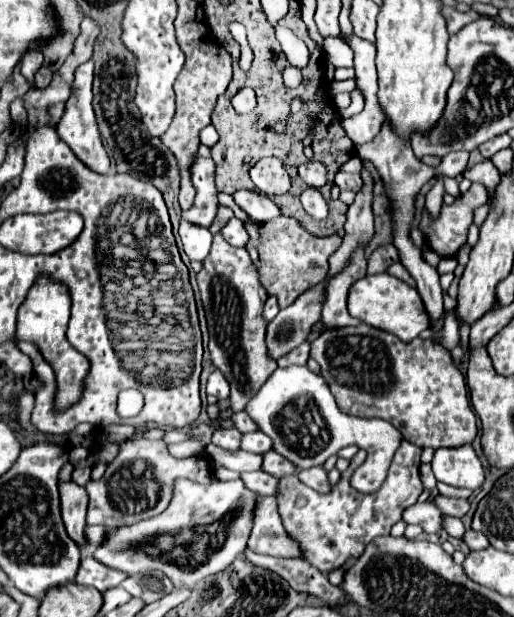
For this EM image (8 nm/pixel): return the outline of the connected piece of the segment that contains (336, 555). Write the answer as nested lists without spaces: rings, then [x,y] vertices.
[[[402,439],[400,447],[390,463],[388,477],[384,479],[382,487],[370,495],[358,493],[350,485],[352,473],[366,459],[366,451],[362,451],[362,449],[352,457],[350,467],[342,473],[340,481],[334,485],[334,491],[328,495],[320,495],[314,489],[306,487],[296,475],[282,477],[278,481],[278,493],[276,493],[278,513],[284,521],[286,533],[290,533],[290,537],[302,549],[302,559],[306,559],[310,565],[314,565],[324,575],[328,575],[332,569],[344,567],[348,559],[360,557],[364,553],[366,545],[370,541],[374,541],[376,537],[390,535],[390,527],[396,521],[400,521],[402,511],[406,507],[414,505],[418,495],[424,491],[420,473],[418,473],[420,453],[422,453],[422,449],[418,445]]]

